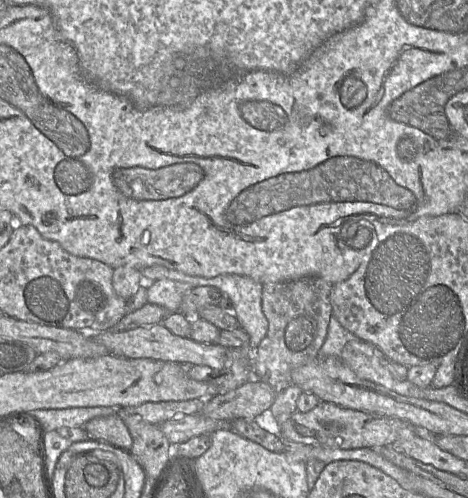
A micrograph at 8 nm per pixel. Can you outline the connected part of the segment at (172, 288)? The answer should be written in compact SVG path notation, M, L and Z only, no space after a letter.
M143 276L141 286L147 289L147 302L161 306L167 313L178 311L184 295L194 288L186 282L170 279L152 281Z

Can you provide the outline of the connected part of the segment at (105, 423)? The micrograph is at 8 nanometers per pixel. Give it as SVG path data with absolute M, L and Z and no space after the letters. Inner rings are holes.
M117 414L96 417L83 426L89 439L102 440L132 452L133 439L124 420Z

